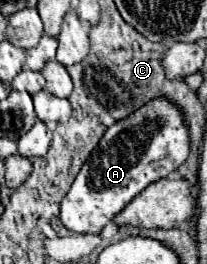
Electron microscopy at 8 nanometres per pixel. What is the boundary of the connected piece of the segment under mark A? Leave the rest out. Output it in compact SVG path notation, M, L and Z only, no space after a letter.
M165 96L145 102L141 110L135 110L129 118L123 118L105 130L101 142L87 158L61 202L61 222L65 228L79 234L99 234L103 226L125 208L125 204L129 204L151 182L167 178L187 160L187 156L189 128L181 108Z

